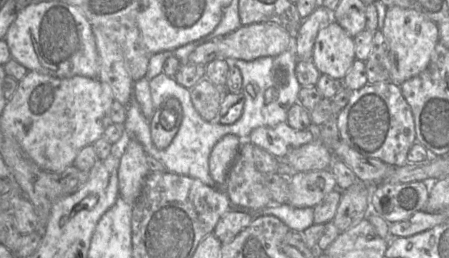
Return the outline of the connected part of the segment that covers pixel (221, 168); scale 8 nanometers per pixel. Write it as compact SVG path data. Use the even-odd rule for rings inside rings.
M228 134L213 147L209 158L209 172L217 185L225 185L228 172L237 158L242 141L238 136Z

